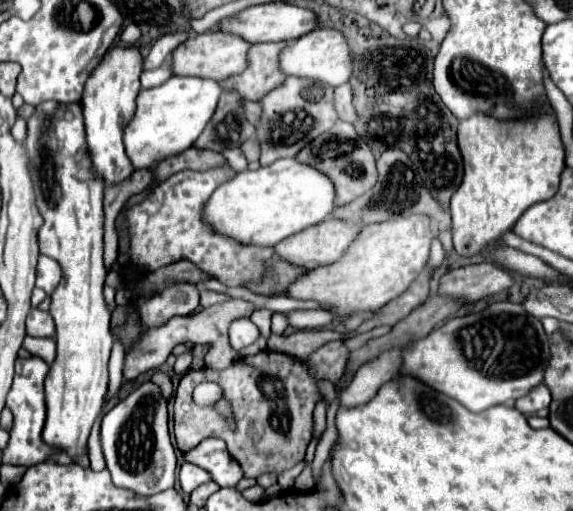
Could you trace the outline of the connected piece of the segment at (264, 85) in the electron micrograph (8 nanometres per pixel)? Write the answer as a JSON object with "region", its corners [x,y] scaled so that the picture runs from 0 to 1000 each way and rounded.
{"region":[[[452,84],[435,100],[435,131],[410,151],[389,159],[389,174],[410,174],[424,194],[452,198],[473,174],[483,174],[501,155],[487,143],[487,96],[494,84]]]}

